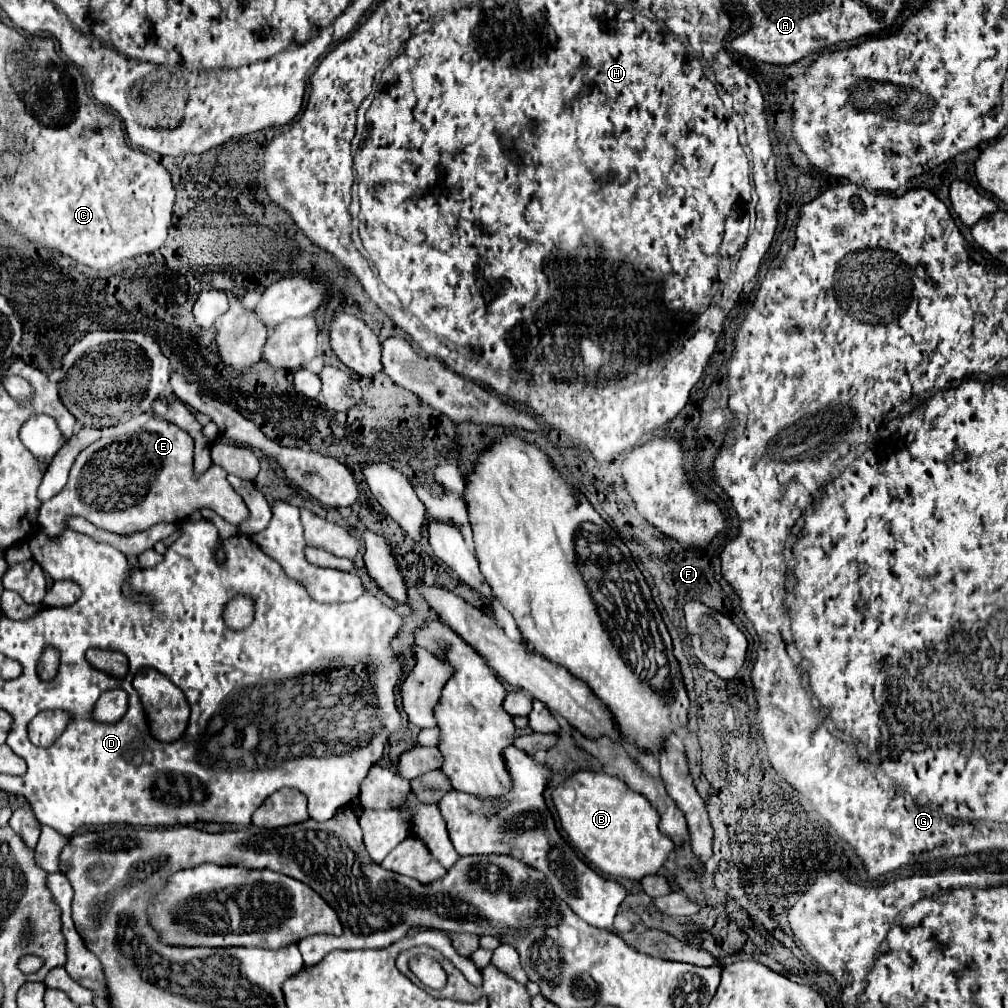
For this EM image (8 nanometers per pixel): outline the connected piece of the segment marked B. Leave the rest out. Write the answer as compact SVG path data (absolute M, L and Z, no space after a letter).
M575 771L551 793L551 799L569 843L603 875L639 881L643 875L657 873L675 849L673 841L659 831L659 815L651 803L615 775Z

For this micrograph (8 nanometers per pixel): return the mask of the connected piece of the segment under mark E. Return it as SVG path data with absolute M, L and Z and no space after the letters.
M149 419L135 433L101 437L83 449L71 467L67 485L43 503L39 523L47 535L57 535L65 529L67 517L81 515L105 531L133 535L161 521L181 523L191 511L209 507L225 521L239 525L249 519L249 509L225 477L225 469L217 465L195 477L193 437L165 419Z

